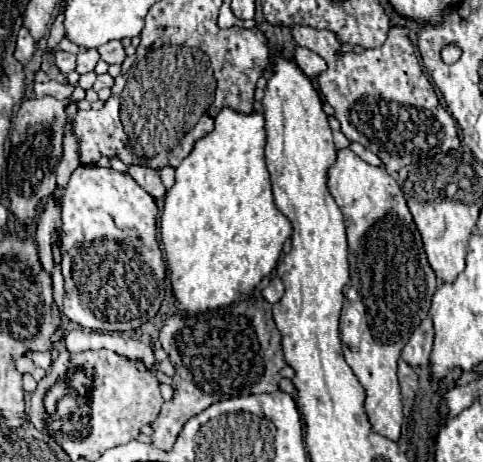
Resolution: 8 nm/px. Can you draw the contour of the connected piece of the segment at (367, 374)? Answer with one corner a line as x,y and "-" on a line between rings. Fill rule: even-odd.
350,148
338,150
336,164
328,172
328,188
344,214
350,278
366,306
366,316
358,330
358,348
344,344
344,358
366,388
366,412
372,428
390,440
398,440
402,424
402,396
396,378
398,358
410,334
428,316
432,294
436,292
436,274
426,260
406,198
384,168
364,162

